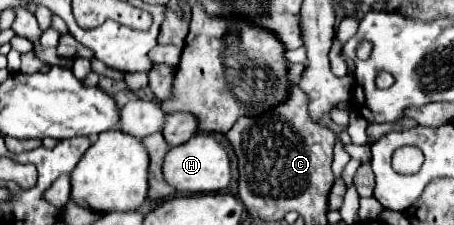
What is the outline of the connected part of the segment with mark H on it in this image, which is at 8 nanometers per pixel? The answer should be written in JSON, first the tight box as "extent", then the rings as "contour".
{"extent":[164,134,230,194],"contour":[[[200,134],[168,150],[168,156],[164,158],[164,178],[172,188],[184,194],[218,192],[230,184],[230,160],[226,150],[212,136]]]}

